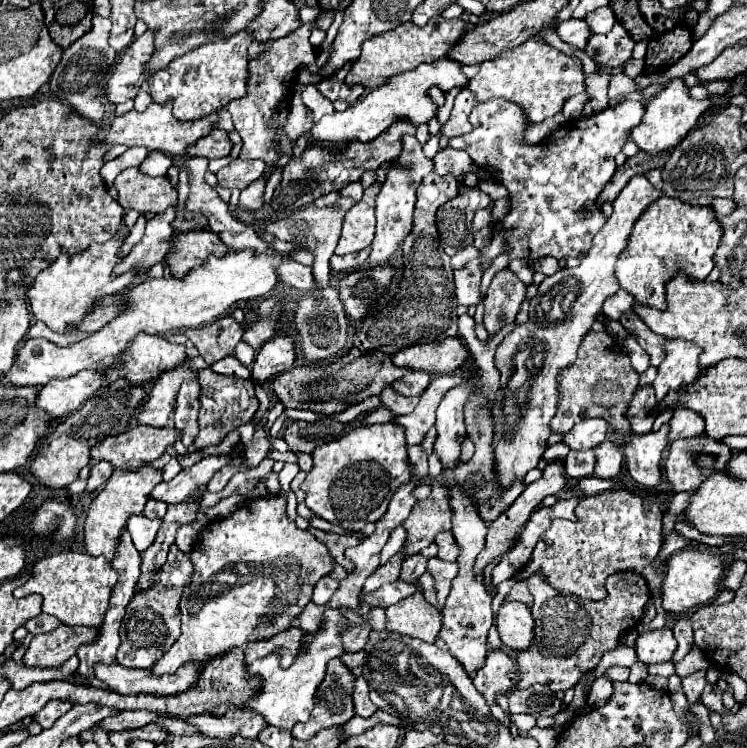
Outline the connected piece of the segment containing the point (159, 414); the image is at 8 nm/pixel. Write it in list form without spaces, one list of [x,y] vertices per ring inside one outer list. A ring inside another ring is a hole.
[[[188,365],[178,367],[176,371],[162,373],[150,391],[144,411],[138,413],[138,423],[166,427],[170,415],[176,409],[176,395],[178,395],[180,385],[192,379],[198,379],[198,371],[190,371]]]

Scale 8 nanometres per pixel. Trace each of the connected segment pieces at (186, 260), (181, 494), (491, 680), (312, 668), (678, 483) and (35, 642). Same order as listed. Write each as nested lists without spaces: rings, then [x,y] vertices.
[[[208,229],[180,233],[174,247],[166,255],[166,263],[176,277],[184,277],[190,269],[202,265],[210,255],[224,257],[228,247]]]
[[[232,453],[228,455],[208,455],[200,459],[196,465],[182,469],[172,481],[162,481],[152,489],[152,497],[166,501],[166,503],[182,503],[188,501],[192,495],[202,501],[202,495],[206,491],[208,481],[212,479],[214,471],[228,465],[232,461]]]
[[[488,649],[484,667],[472,677],[476,689],[484,695],[486,703],[492,705],[498,701],[498,695],[506,695],[516,687],[518,667],[516,661],[508,655],[508,649]]]
[[[326,609],[322,625],[314,633],[310,633],[310,643],[300,641],[300,649],[294,657],[294,663],[288,669],[280,667],[280,659],[282,659],[280,651],[282,649],[270,653],[264,659],[256,659],[254,663],[250,663],[248,673],[260,675],[264,679],[264,689],[258,699],[248,701],[248,705],[244,705],[244,707],[254,709],[256,713],[264,715],[268,725],[274,725],[280,729],[292,729],[294,723],[300,723],[300,721],[306,723],[310,719],[310,713],[314,707],[316,689],[326,675],[328,661],[334,657],[340,657],[344,653],[342,635],[344,635],[346,627],[348,627],[348,619],[342,617],[340,609]]]
[[[710,437],[672,441],[664,463],[664,475],[676,493],[696,489],[704,479],[708,479],[716,471],[714,467],[698,467],[692,459],[694,453],[716,455],[716,463],[722,463],[722,467],[724,461],[728,461],[730,457],[730,449],[720,441],[712,441]]]
[[[60,625],[50,633],[34,635],[22,661],[28,667],[42,667],[42,669],[58,667],[66,663],[72,655],[76,655],[78,647],[84,645],[84,641],[94,641],[94,637],[96,629]]]

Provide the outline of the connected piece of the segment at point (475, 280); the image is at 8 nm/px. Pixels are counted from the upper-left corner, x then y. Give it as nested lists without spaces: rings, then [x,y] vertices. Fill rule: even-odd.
[[[492,99],[472,109],[472,131],[452,137],[448,145],[466,151],[478,167],[496,175],[496,181],[510,191],[510,211],[504,221],[494,225],[492,243],[482,249],[482,257],[454,271],[458,305],[470,307],[480,301],[480,263],[494,259],[506,249],[512,251],[510,257],[526,259],[540,259],[546,255],[556,259],[582,259],[588,255],[594,235],[606,223],[606,217],[600,215],[594,201],[614,175],[614,157],[624,145],[626,131],[640,123],[642,111],[644,107],[640,101],[624,101],[614,109],[568,121],[554,131],[554,135],[548,135],[536,145],[522,145],[522,133],[530,123],[518,105]],[[584,207],[588,207],[590,215],[576,215]]]

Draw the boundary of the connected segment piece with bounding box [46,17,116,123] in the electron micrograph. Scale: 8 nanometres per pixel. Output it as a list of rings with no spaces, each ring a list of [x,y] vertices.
[[[94,17],[92,19],[92,29],[82,35],[78,41],[74,41],[64,53],[62,53],[62,61],[58,63],[58,67],[54,69],[50,81],[46,83],[46,97],[48,99],[58,99],[64,105],[68,103],[70,107],[74,107],[82,117],[100,123],[100,119],[104,117],[104,107],[86,107],[94,97],[100,97],[104,93],[104,85],[108,81],[108,73],[114,67],[114,59],[116,59],[116,51],[108,45],[108,33],[110,33],[110,19],[104,17]]]

